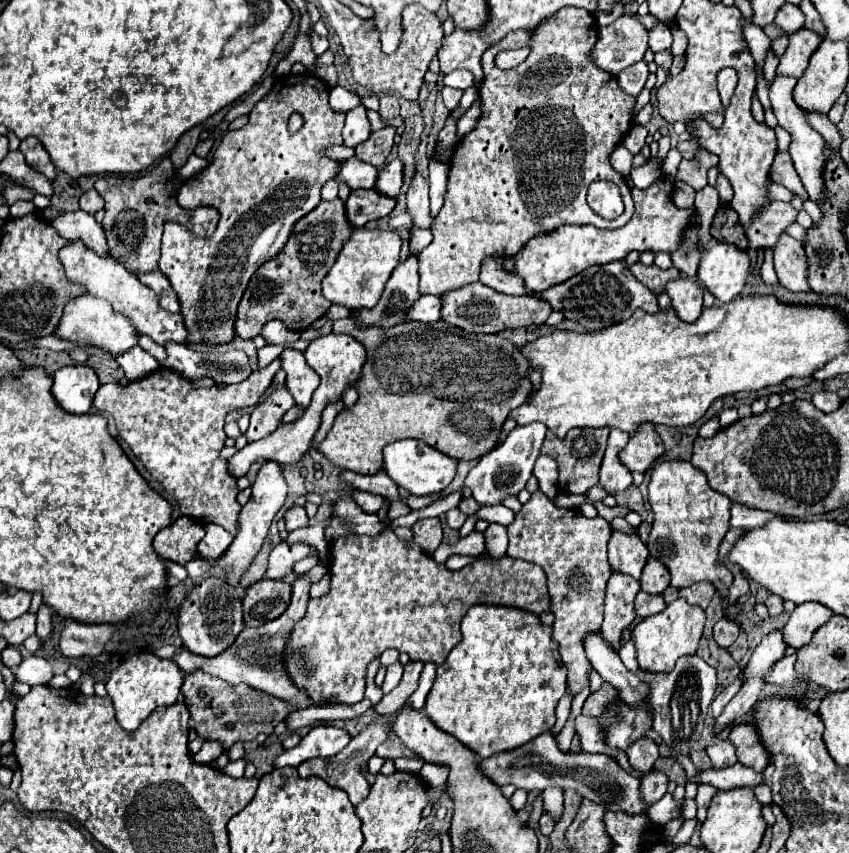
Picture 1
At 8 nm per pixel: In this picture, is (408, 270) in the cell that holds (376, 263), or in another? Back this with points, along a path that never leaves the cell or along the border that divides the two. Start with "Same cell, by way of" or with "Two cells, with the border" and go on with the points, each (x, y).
Two cells, with the border (352, 313), (361, 308), (371, 309), (377, 305), (381, 294), (384, 292), (386, 283), (391, 277), (392, 271), (401, 261)

